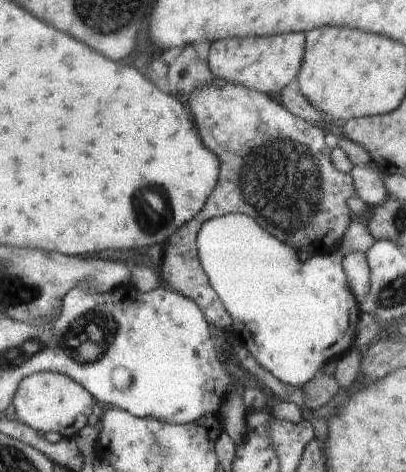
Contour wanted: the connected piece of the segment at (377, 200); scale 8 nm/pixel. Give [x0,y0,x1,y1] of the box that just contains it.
[349,162,390,206]

